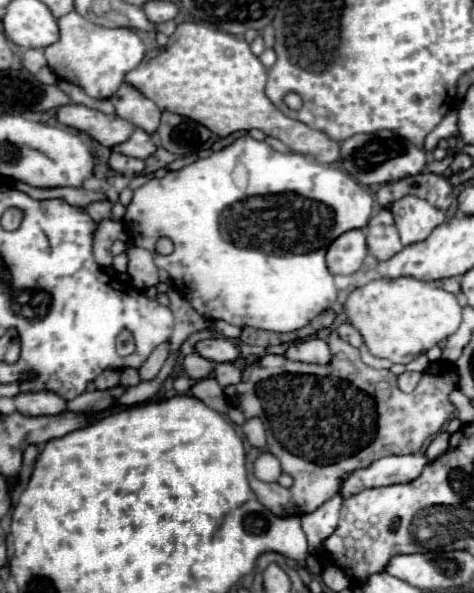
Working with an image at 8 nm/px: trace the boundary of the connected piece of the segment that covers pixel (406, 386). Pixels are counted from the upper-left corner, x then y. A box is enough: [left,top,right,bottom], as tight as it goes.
[399,371,421,393]

